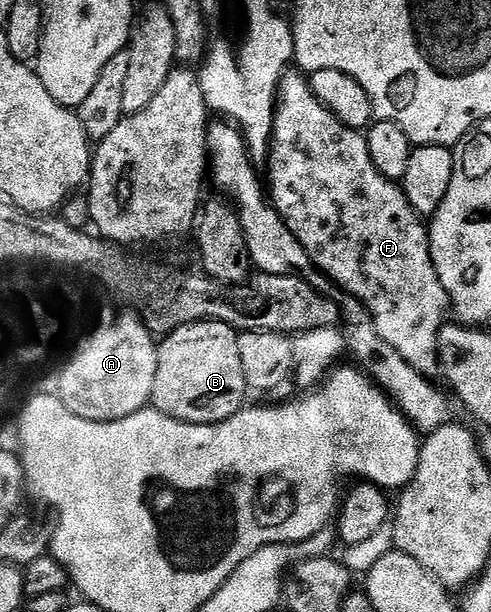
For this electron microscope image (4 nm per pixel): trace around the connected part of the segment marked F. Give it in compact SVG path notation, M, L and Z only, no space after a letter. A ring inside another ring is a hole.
M285 72L284 77L280 81L280 90L276 93L276 110L272 120L272 144L268 147L268 159L266 162L266 170L268 169L266 185L270 190L272 206L279 211L280 218L284 220L286 227L294 235L294 239L298 239L298 243L302 243L302 247L306 247L306 255L310 255L310 259L314 262L316 268L321 269L336 284L337 290L344 292L345 289L354 300L361 301L368 308L368 313L372 316L371 328L377 336L385 340L391 347L394 347L395 351L398 351L402 358L406 359L406 363L410 367L414 367L414 370L420 372L422 376L429 379L439 378L441 376L440 358L436 344L438 343L440 328L446 323L444 312L446 314L449 312L450 302L446 287L442 287L442 279L438 279L438 271L434 267L429 226L425 224L420 214L414 211L414 207L410 207L403 188L397 182L386 179L374 167L374 161L370 159L368 151L367 136L361 130L346 127L326 106L318 103L314 91L308 85L308 77L303 72L292 72Z

